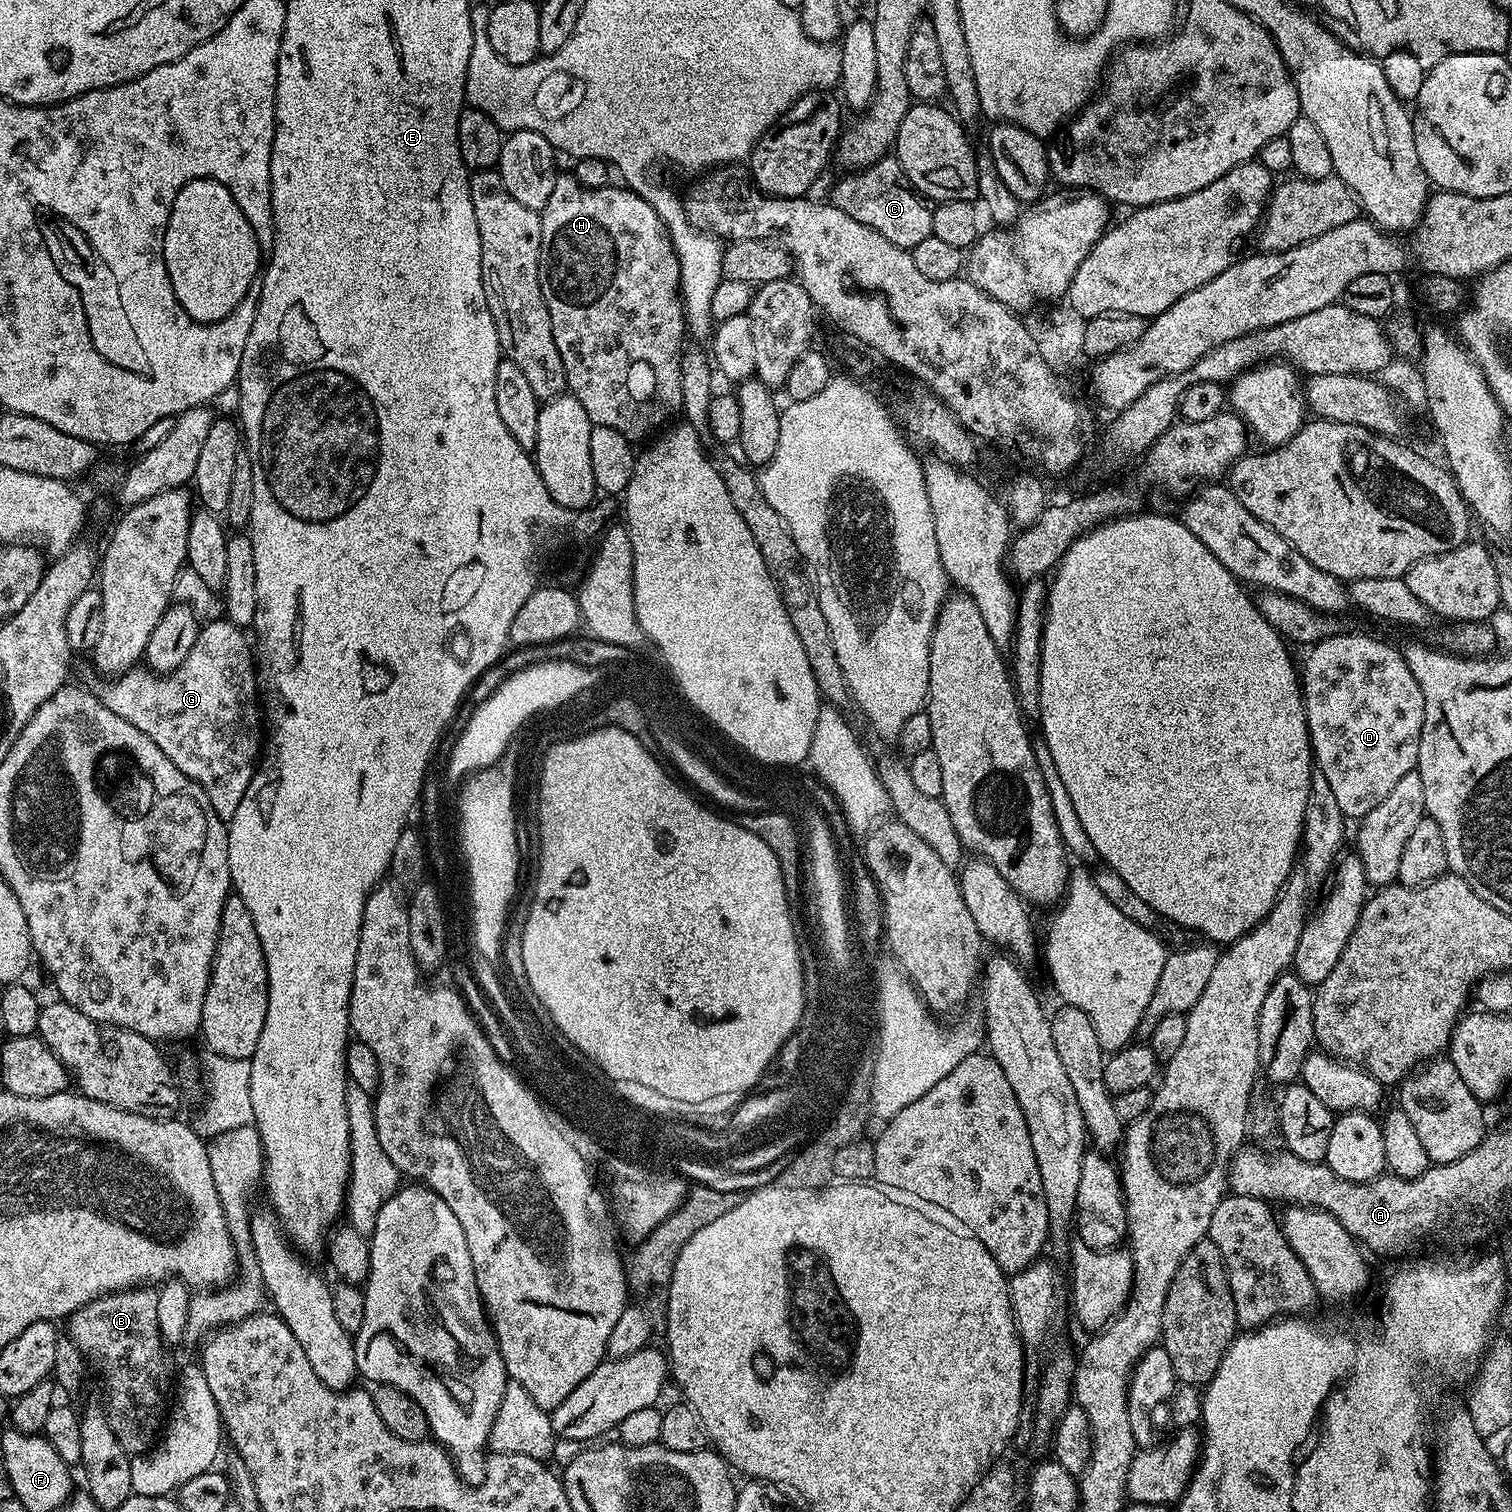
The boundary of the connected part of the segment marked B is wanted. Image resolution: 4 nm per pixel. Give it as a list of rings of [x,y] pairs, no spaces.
[[[151,1287],[126,1288],[122,1292],[109,1292],[84,1304],[67,1317],[66,1335],[84,1355],[89,1365],[96,1367],[104,1382],[102,1407],[107,1412],[109,1426],[114,1437],[129,1454],[143,1454],[157,1443],[166,1423],[166,1413],[170,1408],[170,1393],[174,1388],[174,1368],[168,1357],[169,1345],[165,1343],[158,1326],[158,1298]]]

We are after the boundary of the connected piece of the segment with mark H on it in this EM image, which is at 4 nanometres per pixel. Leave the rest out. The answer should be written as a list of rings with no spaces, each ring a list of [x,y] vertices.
[[[557,175],[554,190],[550,190],[550,198],[546,206],[538,212],[541,220],[538,278],[546,310],[550,314],[550,326],[554,330],[554,346],[558,346],[558,354],[562,354],[562,366],[568,383],[567,391],[578,402],[582,402],[582,410],[586,410],[593,425],[610,427],[618,434],[624,435],[628,441],[637,442],[644,439],[647,441],[653,433],[663,429],[669,423],[667,420],[675,412],[679,413],[683,409],[680,353],[686,347],[686,341],[684,341],[686,323],[684,305],[680,298],[680,263],[675,252],[672,251],[672,236],[668,233],[662,218],[654,210],[654,206],[650,206],[650,202],[643,200],[637,192],[633,192],[627,186],[619,187],[587,188],[577,182],[575,175]]]

